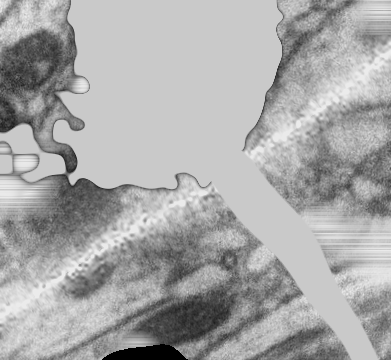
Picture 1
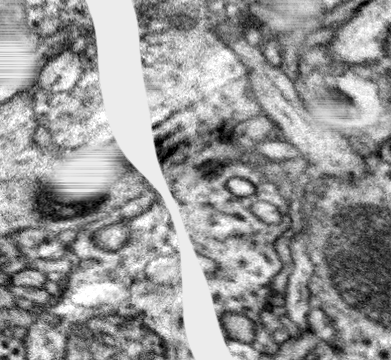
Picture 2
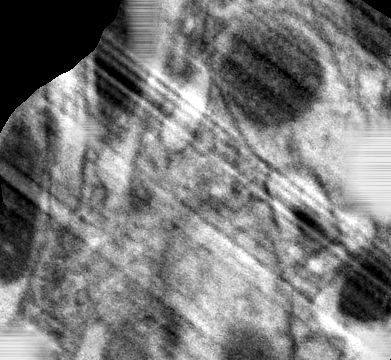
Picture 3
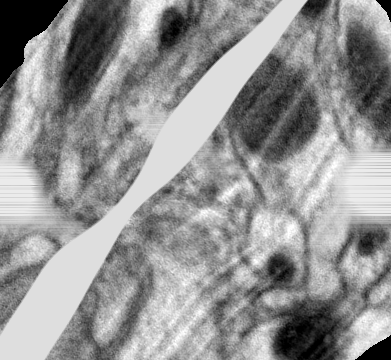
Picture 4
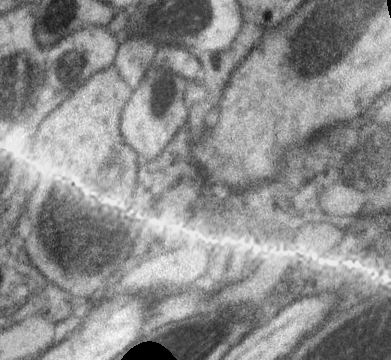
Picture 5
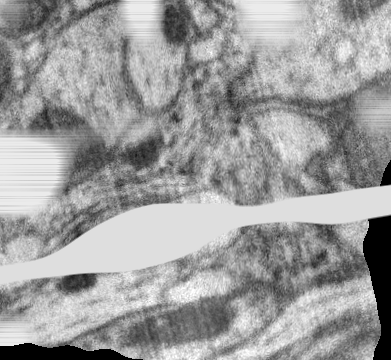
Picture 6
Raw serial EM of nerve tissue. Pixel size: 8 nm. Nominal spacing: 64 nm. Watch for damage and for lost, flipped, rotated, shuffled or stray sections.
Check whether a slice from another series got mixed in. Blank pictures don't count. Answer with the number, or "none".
2

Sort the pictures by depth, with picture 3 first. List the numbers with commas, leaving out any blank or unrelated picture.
3, 5, 4, 1, 6

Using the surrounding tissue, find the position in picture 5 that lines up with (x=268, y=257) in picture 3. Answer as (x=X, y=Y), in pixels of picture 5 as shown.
(x=209, y=111)

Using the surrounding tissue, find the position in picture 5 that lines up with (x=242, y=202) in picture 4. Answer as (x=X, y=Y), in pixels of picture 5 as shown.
(x=158, y=166)

